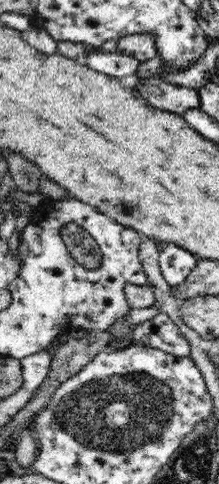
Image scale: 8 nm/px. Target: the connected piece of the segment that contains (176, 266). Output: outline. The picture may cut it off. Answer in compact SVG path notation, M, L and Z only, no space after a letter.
M169 243L159 252L158 261L163 277L169 286L174 287L185 282L197 264L197 255Z

